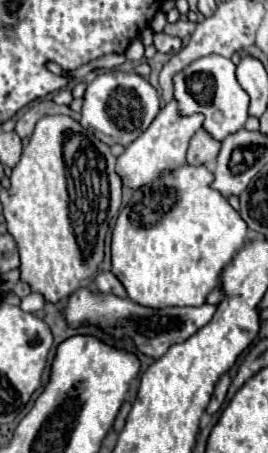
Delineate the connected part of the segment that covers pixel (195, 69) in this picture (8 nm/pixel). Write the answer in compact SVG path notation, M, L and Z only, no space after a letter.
M207 55L193 61L189 67L179 71L173 77L175 85L175 101L179 105L179 113L189 117L201 113L205 117L203 129L217 141L225 139L231 133L237 133L245 127L249 119L249 95L235 79L235 65L231 59L221 55Z

